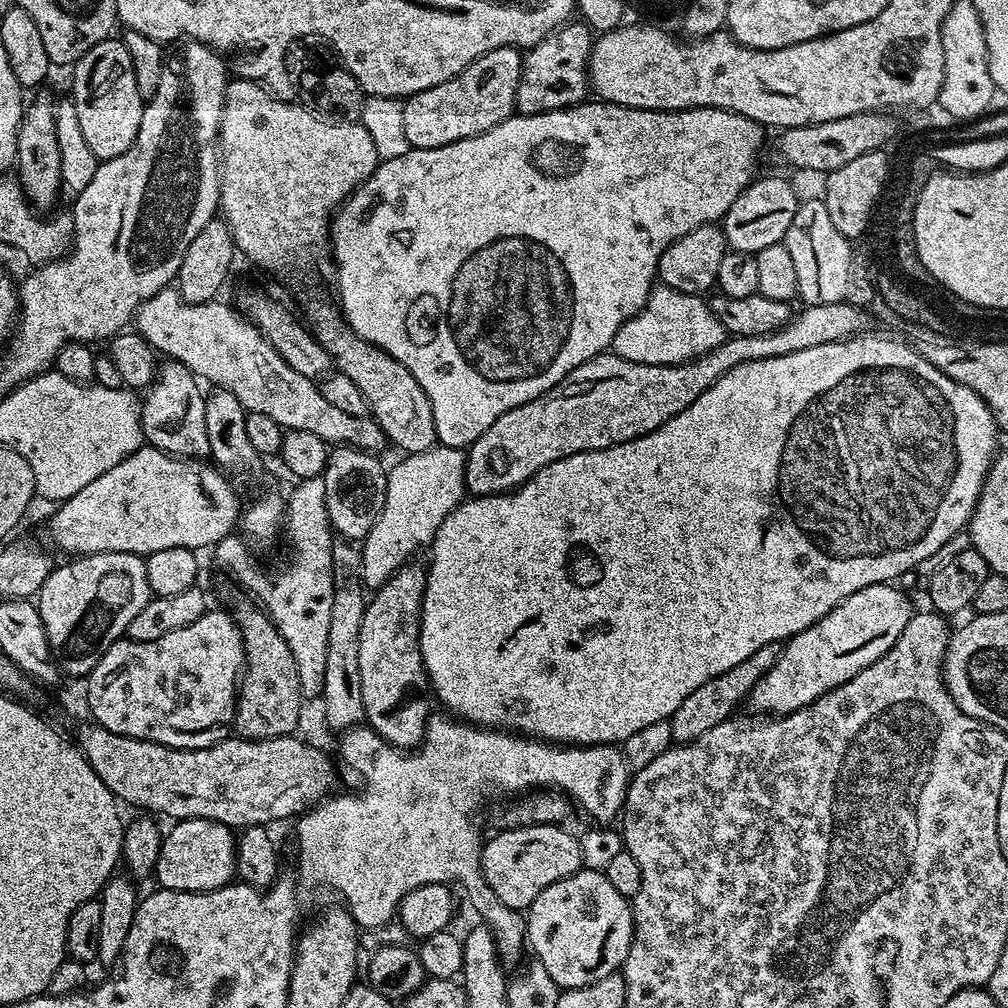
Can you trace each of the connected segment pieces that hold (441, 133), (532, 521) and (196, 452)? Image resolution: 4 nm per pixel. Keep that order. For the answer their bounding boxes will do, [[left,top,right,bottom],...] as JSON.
[[402,46,523,148],[420,334,998,746],[140,359,210,457]]

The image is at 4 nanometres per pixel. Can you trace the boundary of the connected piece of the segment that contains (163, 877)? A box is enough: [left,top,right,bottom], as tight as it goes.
[154,820,236,892]

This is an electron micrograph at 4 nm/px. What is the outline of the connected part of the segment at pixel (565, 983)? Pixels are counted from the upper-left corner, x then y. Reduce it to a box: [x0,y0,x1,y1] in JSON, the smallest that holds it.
[526,870,632,988]

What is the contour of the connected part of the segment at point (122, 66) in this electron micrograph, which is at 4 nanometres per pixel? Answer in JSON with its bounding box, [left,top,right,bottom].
[70,38,146,162]

